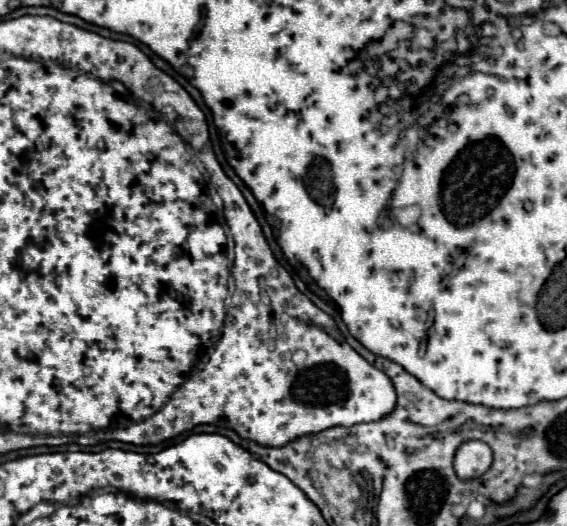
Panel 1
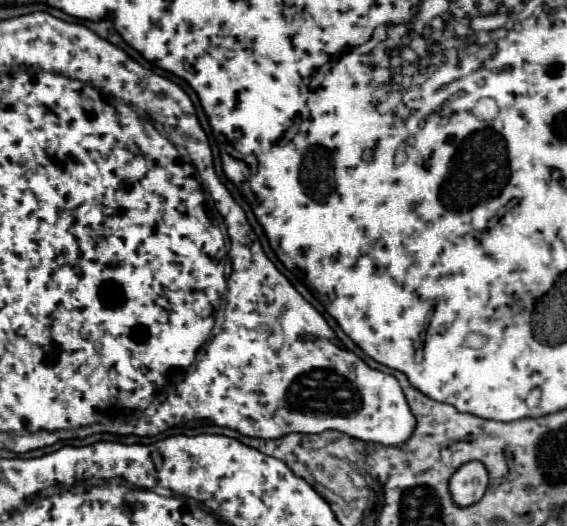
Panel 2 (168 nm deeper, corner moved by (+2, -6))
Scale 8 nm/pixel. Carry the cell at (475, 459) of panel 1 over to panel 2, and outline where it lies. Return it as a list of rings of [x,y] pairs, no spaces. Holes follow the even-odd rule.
[[[480,462],[460,466],[450,478],[450,496],[456,506],[466,508],[476,504],[488,486],[488,472]]]

